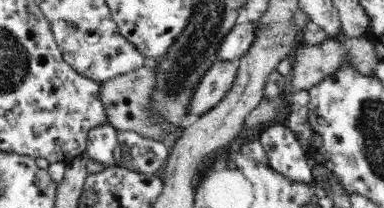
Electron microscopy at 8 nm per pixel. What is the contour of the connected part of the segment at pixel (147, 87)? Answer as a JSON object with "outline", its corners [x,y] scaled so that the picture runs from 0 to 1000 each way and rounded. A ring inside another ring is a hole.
{"outline":[[[378,313],[370,332],[349,337],[323,361],[292,370],[292,380],[260,399],[260,495],[271,510],[271,548],[276,548],[281,591],[286,591],[305,630],[349,630],[375,654],[430,683],[448,702],[461,659],[469,659],[471,611],[440,611],[427,572],[409,572],[385,548],[380,505],[391,486],[391,447],[406,428],[406,365],[401,332]]]}

